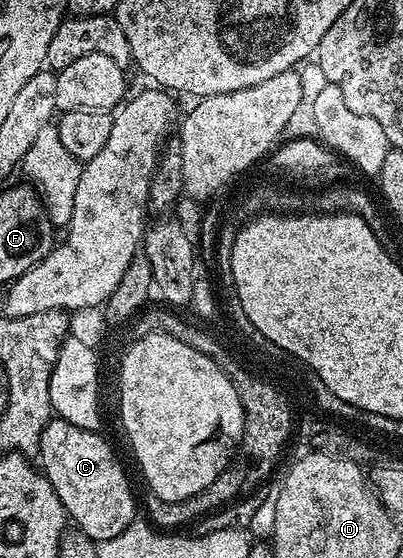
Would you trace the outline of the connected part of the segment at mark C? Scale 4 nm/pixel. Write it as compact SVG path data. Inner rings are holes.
M53 418L42 430L38 453L39 467L50 486L54 486L69 521L97 542L118 538L138 520L132 480L115 450L100 435L99 431L91 432Z

